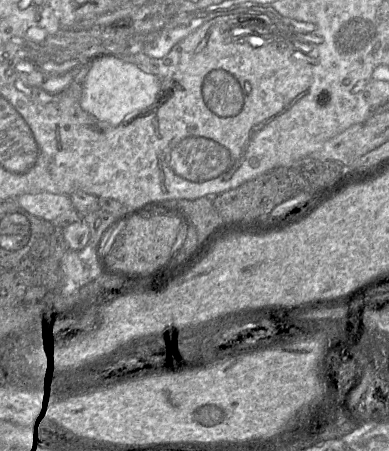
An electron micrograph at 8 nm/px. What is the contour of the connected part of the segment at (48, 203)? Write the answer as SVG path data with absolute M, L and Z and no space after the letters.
M40 192L22 194L16 198L18 205L38 218L52 222L56 217L73 209L69 195Z

